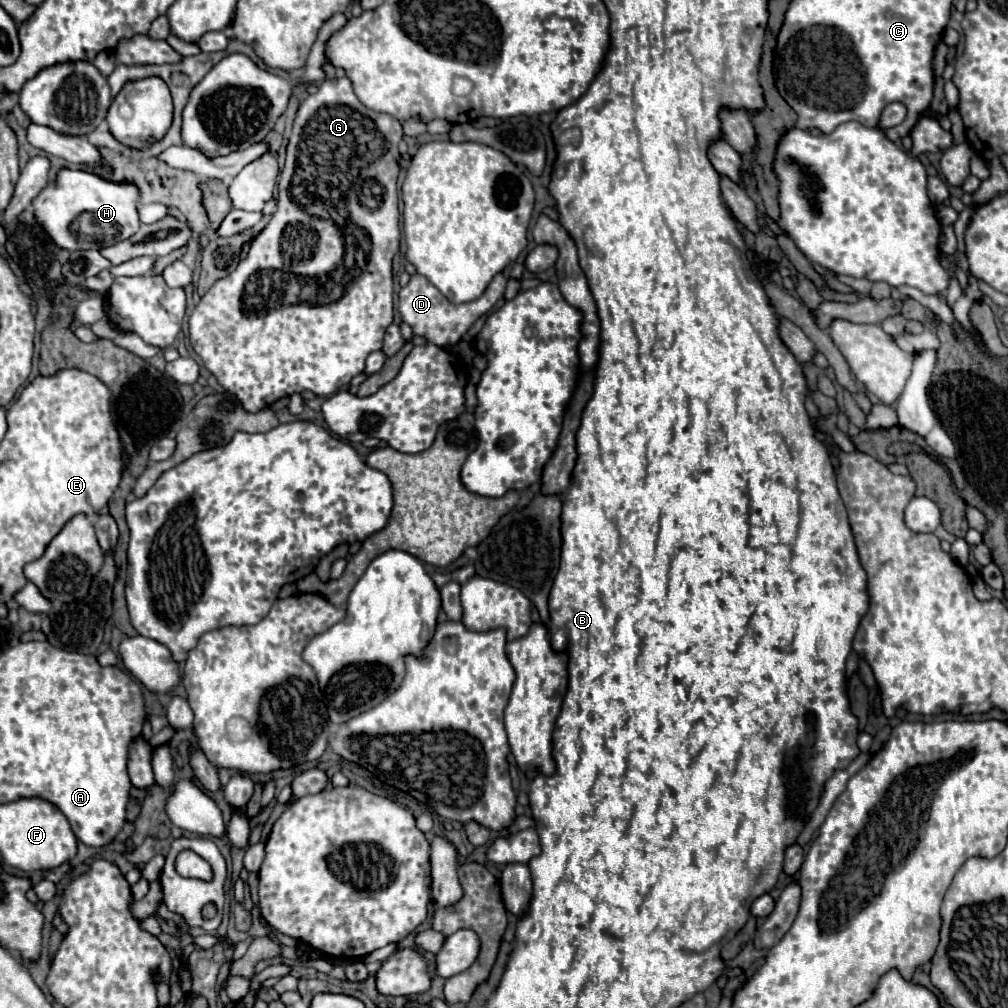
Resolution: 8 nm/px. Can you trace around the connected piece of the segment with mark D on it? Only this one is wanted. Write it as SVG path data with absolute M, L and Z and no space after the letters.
M413 274L409 284L405 288L401 288L401 292L399 292L399 314L401 314L403 322L413 328L415 336L421 336L427 342L437 344L437 346L453 346L463 338L463 334L483 314L487 314L497 304L497 300L503 298L505 282L507 282L507 278L503 274L497 274L489 282L489 286L487 286L487 290L483 292L481 298L477 298L473 302L465 302L465 304L451 304L427 278L423 278L419 274Z

